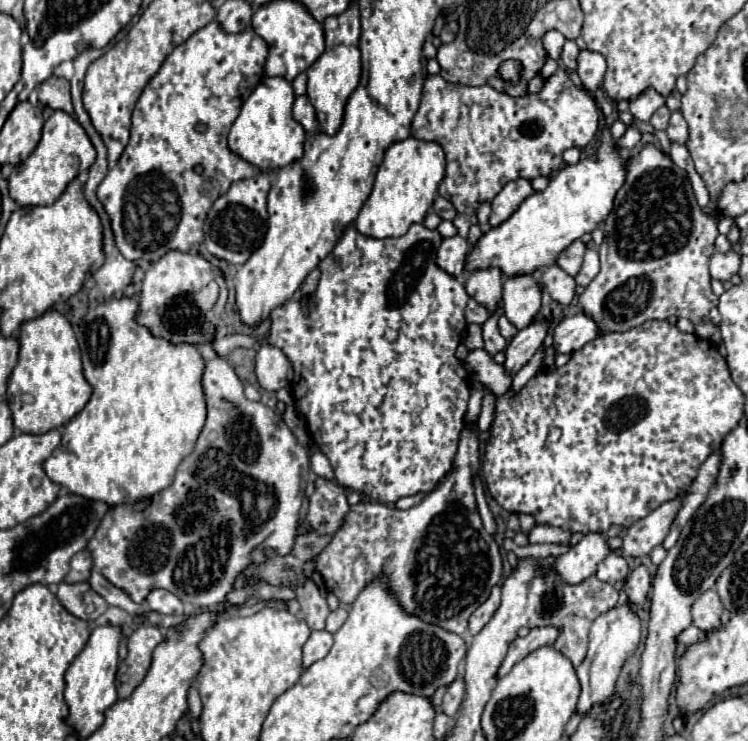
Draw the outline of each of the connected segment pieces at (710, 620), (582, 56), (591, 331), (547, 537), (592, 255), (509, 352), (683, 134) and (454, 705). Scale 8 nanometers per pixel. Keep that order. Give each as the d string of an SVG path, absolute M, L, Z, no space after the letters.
M707 590L693 604L693 624L703 632L711 632L721 626L721 612L723 604L719 596L715 594L715 590Z
M581 50L577 58L577 74L585 86L587 92L595 94L597 88L603 84L603 74L605 74L605 58L599 52L591 50Z
M583 312L563 318L553 330L553 348L557 354L571 354L597 338L595 322Z
M537 524L531 532L529 532L529 542L531 544L567 544L571 538L571 532L565 528L557 528L557 526L543 526Z
M587 250L583 266L581 266L579 274L575 276L575 280L577 280L577 284L587 286L587 282L591 282L597 274L599 274L599 254L597 254L597 250Z
M537 320L535 324L517 332L517 336L511 340L511 344L505 350L503 368L509 376L515 376L531 360L531 356L543 344L545 334L547 334L547 322L545 320Z
M671 112L671 118L669 118L669 126L667 126L667 136L669 140L673 142L679 142L679 144L685 144L687 140L687 122L683 118L681 112Z
M455 678L449 686L447 686L447 692L443 696L443 704L441 704L441 710L449 716L455 716L461 702L465 698L465 682L463 678Z

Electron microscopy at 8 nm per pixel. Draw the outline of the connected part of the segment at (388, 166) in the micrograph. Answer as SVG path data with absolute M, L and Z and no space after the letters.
M409 136L407 140L391 144L385 150L381 166L377 168L373 190L355 220L357 230L373 238L403 236L411 224L423 222L443 178L445 178L445 154L437 142L425 142Z

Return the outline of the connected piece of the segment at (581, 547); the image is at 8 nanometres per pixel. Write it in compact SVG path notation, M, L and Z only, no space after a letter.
M589 532L583 536L579 544L575 544L567 554L557 558L557 564L553 566L563 582L567 584L579 584L585 578L593 576L597 570L597 564L611 552L607 544L607 536L599 532Z

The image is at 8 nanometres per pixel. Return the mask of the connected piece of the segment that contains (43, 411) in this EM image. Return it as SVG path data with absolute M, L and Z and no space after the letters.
M47 310L43 316L21 324L19 344L19 362L7 384L7 402L13 412L15 428L27 434L43 434L65 426L83 410L93 392L83 376L81 352L69 320L57 310Z

